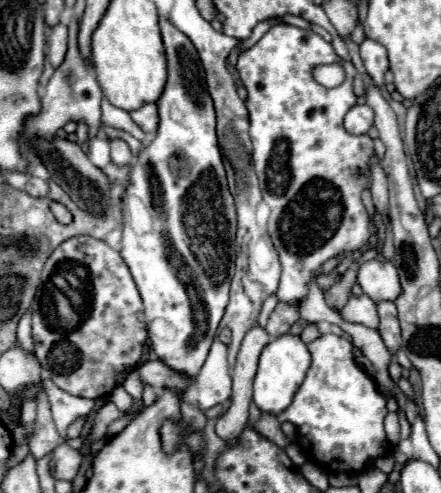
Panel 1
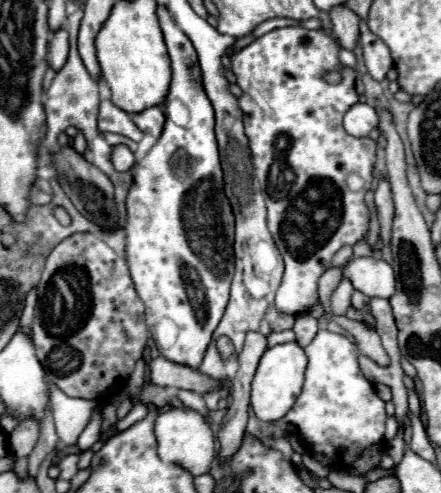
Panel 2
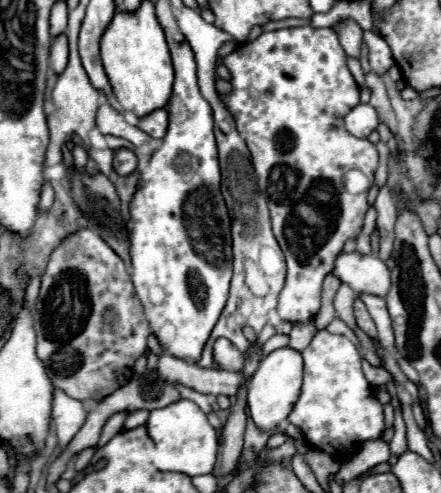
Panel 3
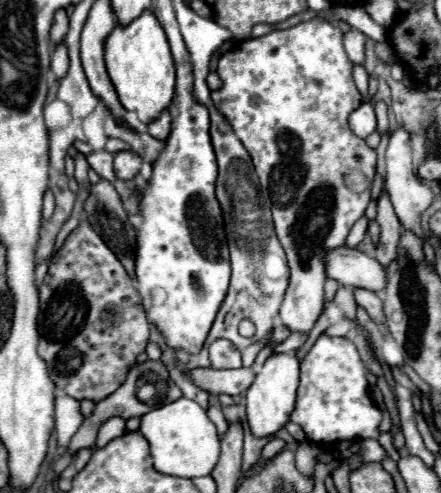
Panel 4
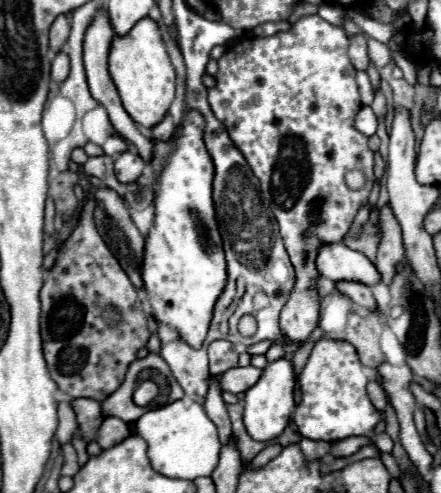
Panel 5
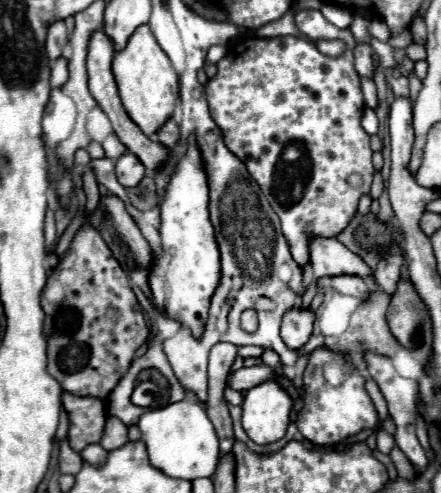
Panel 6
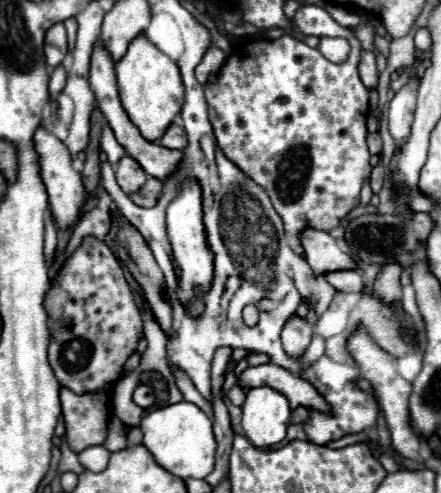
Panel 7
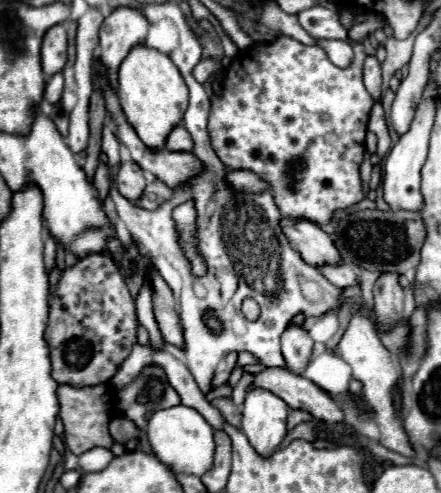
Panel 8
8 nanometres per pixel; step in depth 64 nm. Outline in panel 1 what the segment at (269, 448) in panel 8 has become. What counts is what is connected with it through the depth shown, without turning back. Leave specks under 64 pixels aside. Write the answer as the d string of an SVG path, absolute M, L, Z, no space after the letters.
M282 334L274 338L260 354L260 364L258 364L258 374L254 378L254 402L262 412L268 414L280 414L286 410L304 382L304 376L310 368L312 356L308 352L308 346L302 342L300 336L294 334Z

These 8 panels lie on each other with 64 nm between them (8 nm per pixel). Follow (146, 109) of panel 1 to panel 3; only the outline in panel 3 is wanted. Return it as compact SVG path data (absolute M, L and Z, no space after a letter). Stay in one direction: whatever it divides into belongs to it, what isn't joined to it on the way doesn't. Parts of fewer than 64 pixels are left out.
M160 108L160 110L146 114L144 118L140 118L138 128L144 130L152 138L162 138L166 128L168 128L168 112L164 108Z

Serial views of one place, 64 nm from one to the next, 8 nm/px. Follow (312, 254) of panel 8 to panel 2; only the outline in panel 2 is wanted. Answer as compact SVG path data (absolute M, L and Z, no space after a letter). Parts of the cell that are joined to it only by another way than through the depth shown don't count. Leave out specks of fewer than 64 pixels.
M354 258L344 266L344 276L368 298L390 298L396 292L394 270L382 258Z

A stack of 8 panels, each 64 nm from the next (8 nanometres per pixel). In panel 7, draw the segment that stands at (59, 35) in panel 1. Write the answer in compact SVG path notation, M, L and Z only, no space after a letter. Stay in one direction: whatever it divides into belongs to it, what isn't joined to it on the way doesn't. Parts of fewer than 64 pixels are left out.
M60 64L52 70L52 76L50 76L50 96L56 98L64 90L64 84L66 84L66 70Z

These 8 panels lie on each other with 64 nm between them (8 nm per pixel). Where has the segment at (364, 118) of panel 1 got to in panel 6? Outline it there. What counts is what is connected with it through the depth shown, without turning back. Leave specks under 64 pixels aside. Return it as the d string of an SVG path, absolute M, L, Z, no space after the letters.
M366 108L364 114L362 114L362 120L360 120L362 128L372 136L378 132L378 118L376 118L376 112L372 108Z

